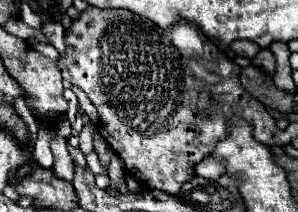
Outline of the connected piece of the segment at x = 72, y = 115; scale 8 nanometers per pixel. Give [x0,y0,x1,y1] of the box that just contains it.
[63,89,84,132]

